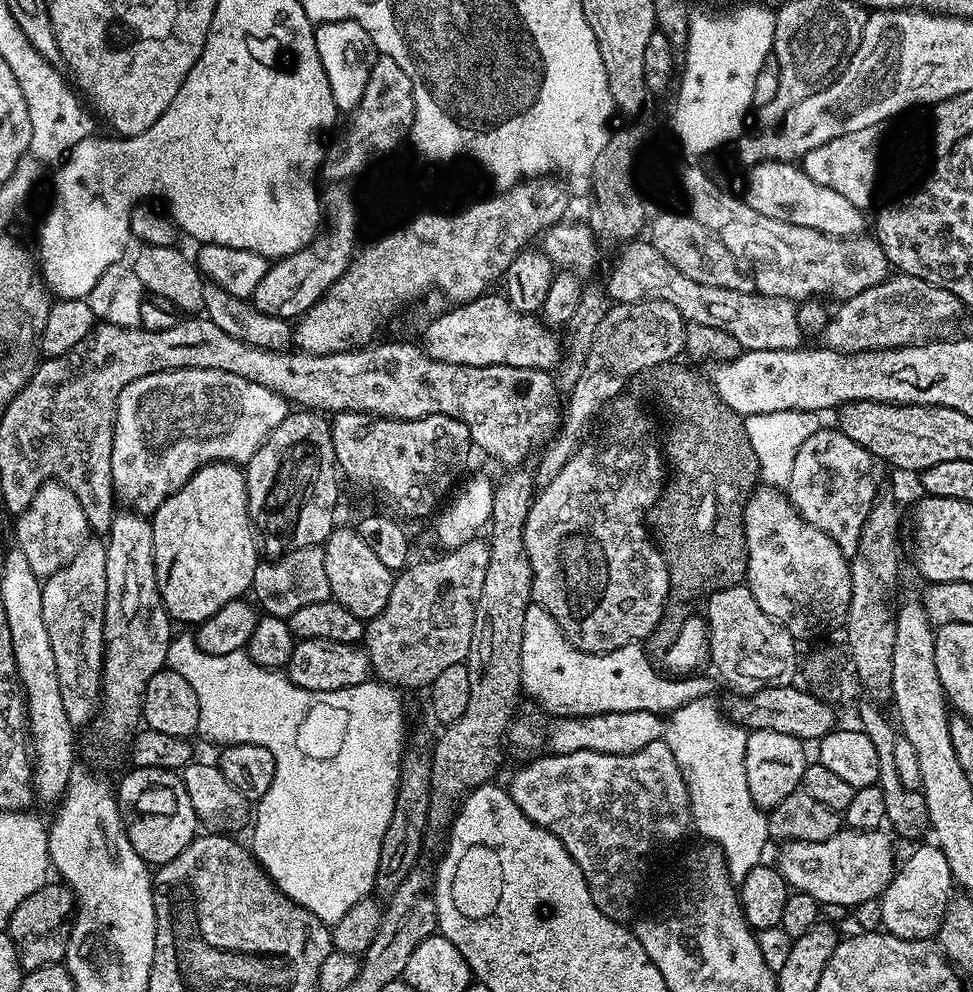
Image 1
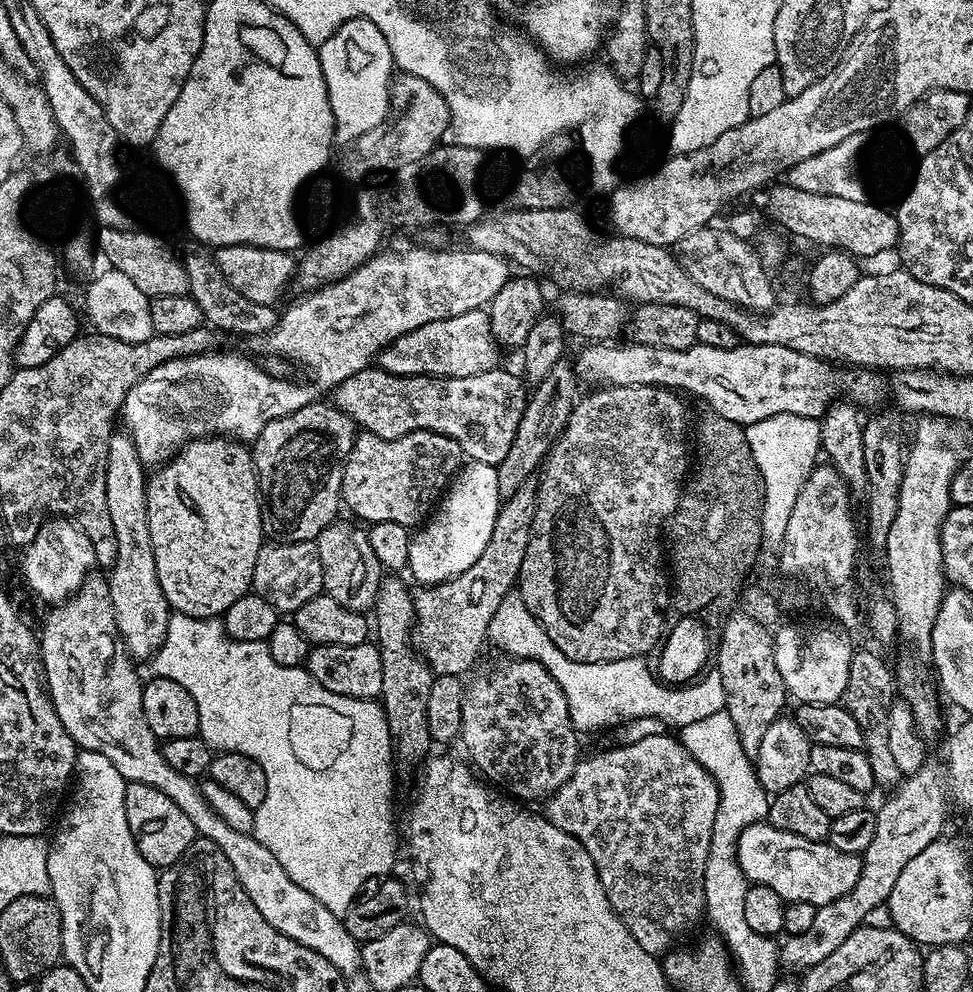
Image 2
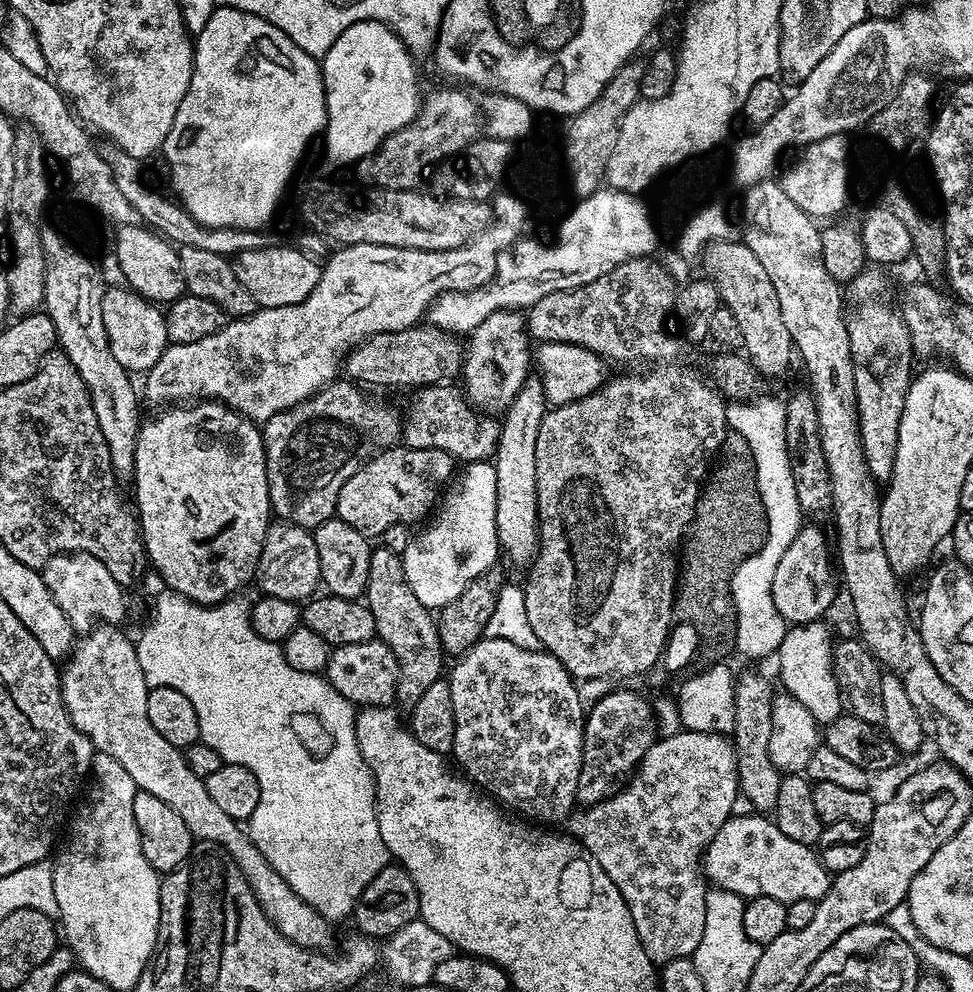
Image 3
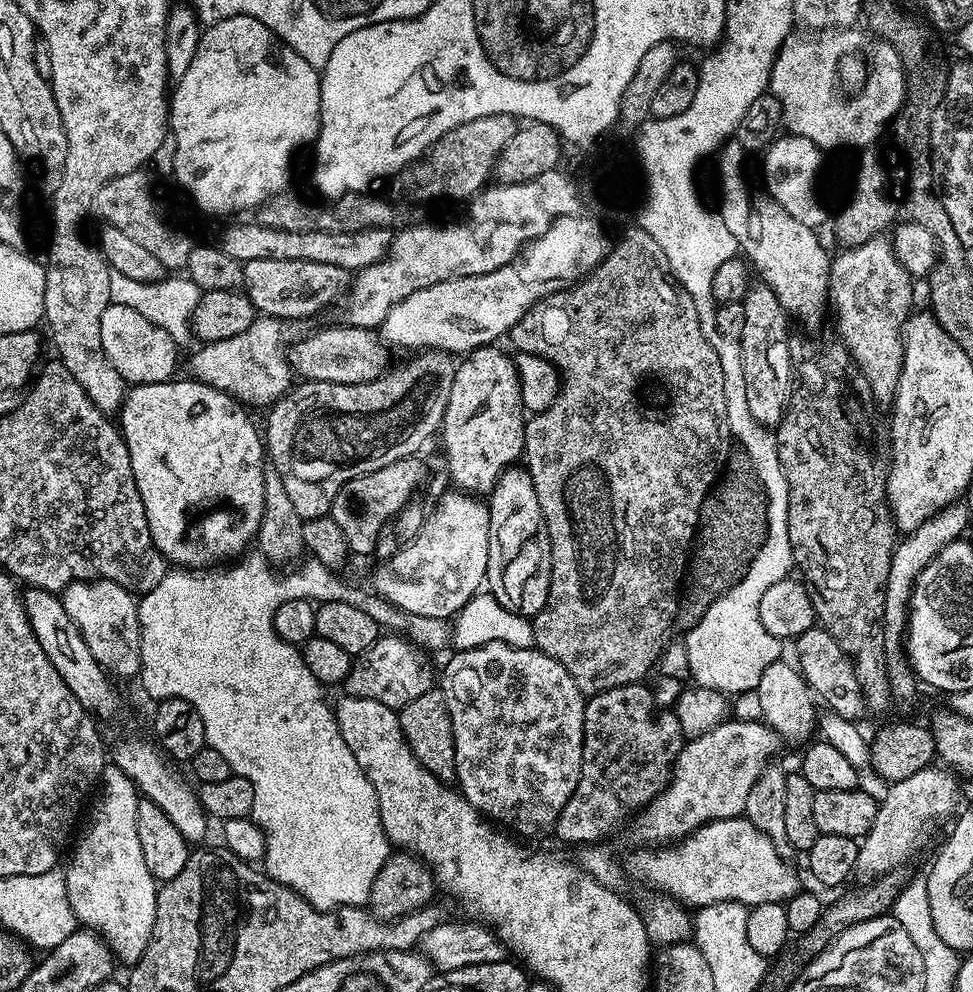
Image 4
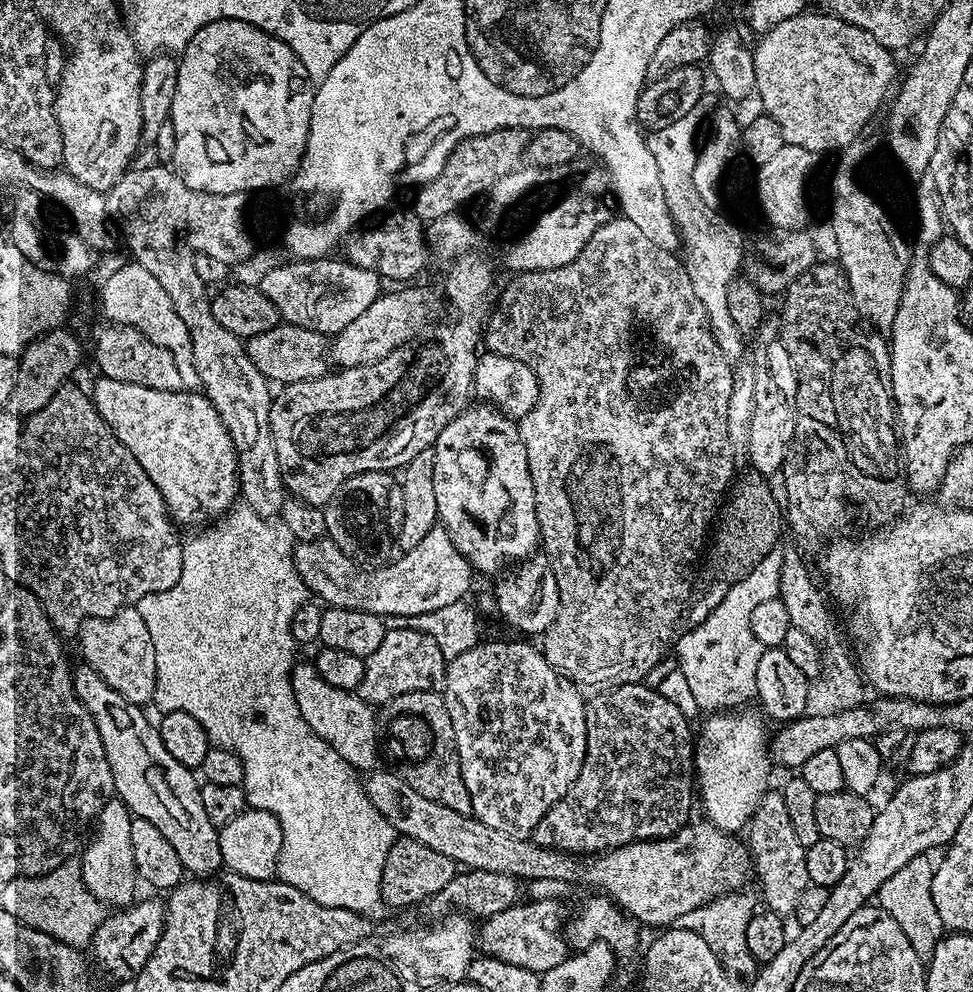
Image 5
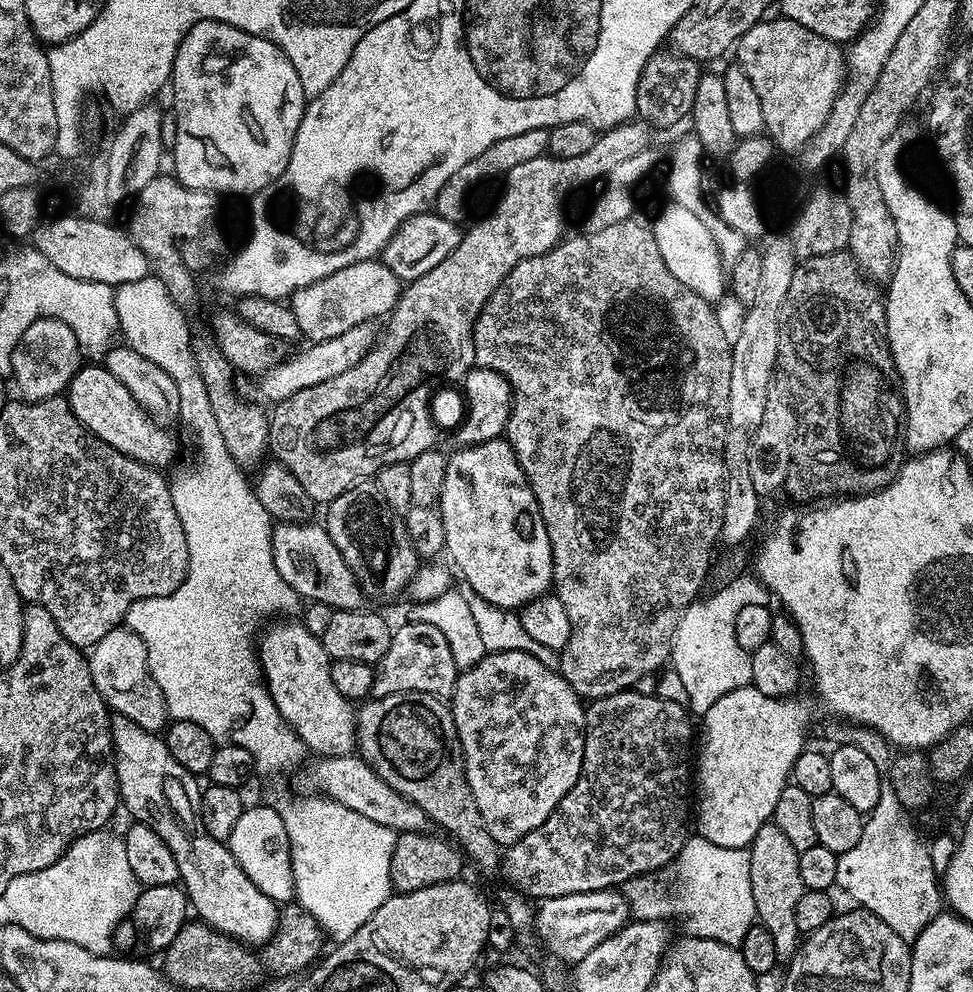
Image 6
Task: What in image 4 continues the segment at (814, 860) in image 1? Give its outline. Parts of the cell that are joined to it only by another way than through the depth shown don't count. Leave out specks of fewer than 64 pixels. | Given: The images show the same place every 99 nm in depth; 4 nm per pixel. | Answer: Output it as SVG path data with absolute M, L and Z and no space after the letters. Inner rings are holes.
M735 816L729 820L715 820L703 824L700 828L684 837L675 846L644 846L641 852L632 856L632 868L640 880L646 880L658 888L658 892L679 900L692 910L699 910L718 902L738 901L745 906L762 902L786 902L801 891L800 876L780 857L777 841L772 840L754 826L744 816Z

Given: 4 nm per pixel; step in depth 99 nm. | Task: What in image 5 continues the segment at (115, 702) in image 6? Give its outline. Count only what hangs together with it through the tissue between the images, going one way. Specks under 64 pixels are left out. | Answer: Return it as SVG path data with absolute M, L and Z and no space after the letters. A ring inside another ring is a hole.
M139 607L120 608L106 620L86 620L78 629L83 663L93 668L106 682L114 686L122 698L141 706L147 705L156 694L156 659L154 642L150 642L150 630L142 622Z

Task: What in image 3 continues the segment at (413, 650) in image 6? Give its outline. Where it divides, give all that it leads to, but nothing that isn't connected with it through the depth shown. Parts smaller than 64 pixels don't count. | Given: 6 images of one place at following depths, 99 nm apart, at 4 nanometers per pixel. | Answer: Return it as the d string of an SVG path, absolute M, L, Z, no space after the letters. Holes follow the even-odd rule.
M377 638L354 642L350 646L335 645L328 659L326 679L331 688L338 690L338 694L354 706L387 708L397 703L398 662L386 642Z

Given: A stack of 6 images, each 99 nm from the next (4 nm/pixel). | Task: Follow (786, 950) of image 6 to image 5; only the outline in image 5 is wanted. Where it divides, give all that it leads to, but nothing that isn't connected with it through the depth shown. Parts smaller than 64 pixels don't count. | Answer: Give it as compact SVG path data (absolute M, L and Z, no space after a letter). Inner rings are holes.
M769 790L760 799L760 805L754 810L751 820L748 821L746 829L746 847L750 853L754 876L760 879L760 892L764 895L767 911L776 912L779 916L788 918L793 915L798 906L798 898L802 890L806 890L808 885L808 875L806 874L805 848L798 842L798 837L794 834L794 826L790 826L790 817L786 810L783 791Z

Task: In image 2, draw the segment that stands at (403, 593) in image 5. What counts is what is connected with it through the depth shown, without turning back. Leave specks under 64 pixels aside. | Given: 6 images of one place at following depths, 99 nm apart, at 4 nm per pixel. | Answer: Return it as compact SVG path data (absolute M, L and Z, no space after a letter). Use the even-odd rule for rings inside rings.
M468 460L456 473L447 491L443 493L442 499L435 511L431 513L430 519L419 529L421 532L417 531L410 542L408 568L410 573L412 572L413 578L417 580L417 585L441 584L462 574L462 570L470 570L470 566L474 566L474 562L478 562L478 558L482 558L482 550L486 550L486 542L490 542L490 534L494 534L494 522L500 513L501 503L502 497L498 490L496 465Z

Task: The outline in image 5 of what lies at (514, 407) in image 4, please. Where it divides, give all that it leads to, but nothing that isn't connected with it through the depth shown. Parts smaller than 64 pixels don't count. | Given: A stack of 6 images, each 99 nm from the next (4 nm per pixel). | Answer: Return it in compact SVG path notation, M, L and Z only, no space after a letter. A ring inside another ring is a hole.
M483 407L457 411L442 434L436 436L432 477L434 495L438 501L439 523L450 534L456 549L467 558L477 573L500 574L507 569L504 568L507 564L523 562L537 551L541 543L540 527L536 517L530 466L526 462L526 446L522 446L520 441L517 421L505 416L499 408Z

